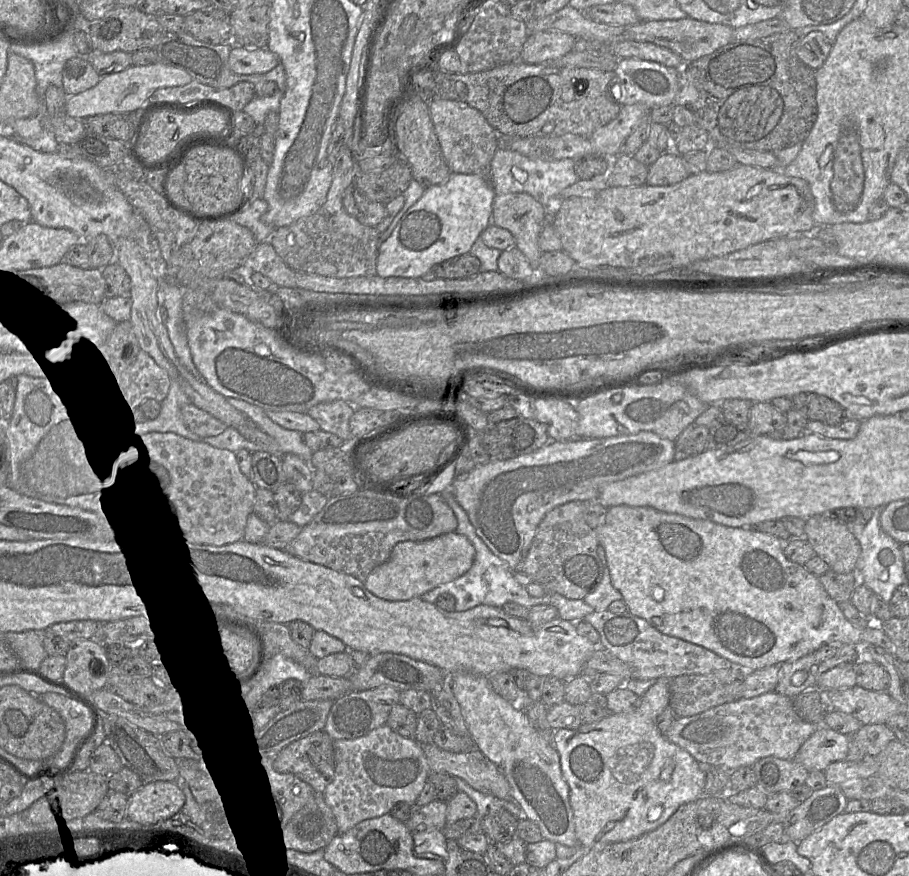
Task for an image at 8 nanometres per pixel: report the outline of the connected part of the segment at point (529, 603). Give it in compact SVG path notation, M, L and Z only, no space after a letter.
M452 486L450 490L444 490L439 493L443 500L453 510L458 525L455 530L457 534L465 536L473 544L476 550L475 561L471 569L463 576L439 585L436 588L424 593L421 598L430 603L435 603L436 599L442 594L450 594L455 598L455 612L462 612L474 608L478 605L487 605L492 607L502 607L505 603L514 602L528 609L536 605L552 605L558 611L557 618L568 620L571 622L582 621L583 618L593 613L595 610L585 603L583 599L568 599L560 594L548 593L543 586L535 582L526 582L519 577L515 571L511 569L509 564L497 557L486 546L486 544L476 534L475 528L471 524L467 513L455 500L452 493Z

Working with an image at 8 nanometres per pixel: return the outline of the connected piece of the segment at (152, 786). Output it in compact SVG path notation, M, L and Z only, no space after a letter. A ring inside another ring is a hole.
M175 781L144 783L128 795L126 817L139 824L155 824L176 814L185 803L183 790Z

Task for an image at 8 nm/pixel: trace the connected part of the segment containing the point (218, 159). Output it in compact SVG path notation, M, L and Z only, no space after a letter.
M199 146L193 148L170 175L167 191L182 210L202 218L221 216L238 210L247 190L247 169L239 156L225 148Z

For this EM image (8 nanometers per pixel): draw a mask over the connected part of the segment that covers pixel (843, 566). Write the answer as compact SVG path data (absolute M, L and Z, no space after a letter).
M827 515L805 519L804 538L831 570L840 574L855 571L861 545L843 522Z

